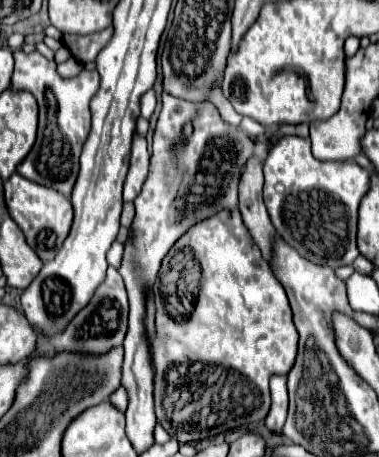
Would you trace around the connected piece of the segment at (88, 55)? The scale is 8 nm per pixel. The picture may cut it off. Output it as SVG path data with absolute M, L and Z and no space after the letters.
M107 27L99 33L91 33L91 35L63 35L63 43L65 47L75 55L75 59L79 63L89 63L95 61L99 51L111 41L113 35L113 27Z

